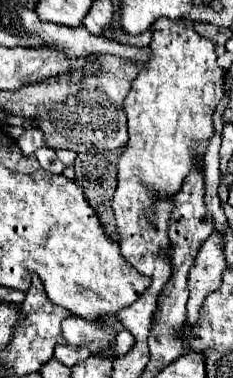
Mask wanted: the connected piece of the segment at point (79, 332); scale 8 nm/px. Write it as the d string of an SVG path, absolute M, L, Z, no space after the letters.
M76 315L62 321L62 331L68 345L86 345L92 355L98 355L100 349L106 349L116 335L110 325L102 321L86 321Z

